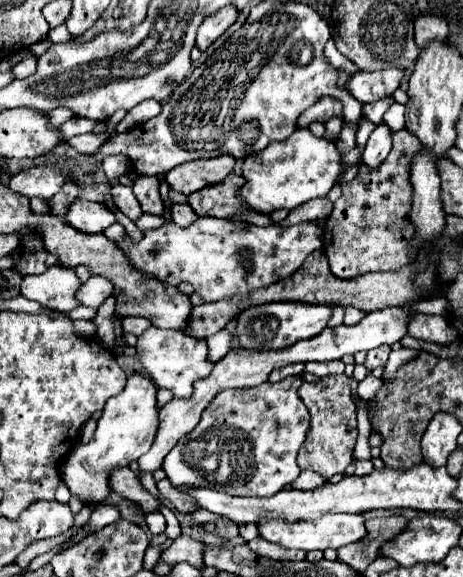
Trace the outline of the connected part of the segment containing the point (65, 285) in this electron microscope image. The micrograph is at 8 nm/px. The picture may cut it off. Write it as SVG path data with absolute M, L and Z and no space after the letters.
M49 267L41 275L27 275L23 277L21 295L41 303L43 307L69 313L71 309L79 307L75 293L81 287L73 269L67 267Z

